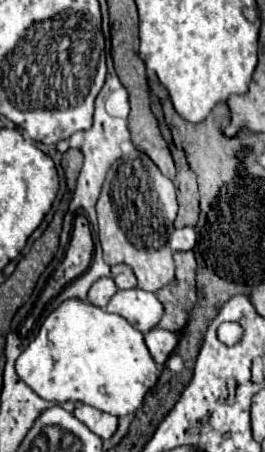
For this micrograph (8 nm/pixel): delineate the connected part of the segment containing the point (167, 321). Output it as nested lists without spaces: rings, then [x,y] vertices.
[[[193,251],[175,253],[175,265],[177,265],[175,281],[171,281],[167,287],[163,287],[157,293],[159,301],[165,307],[159,327],[171,333],[181,333],[197,301],[197,295],[195,295],[197,293],[195,289],[197,263],[195,263]]]

